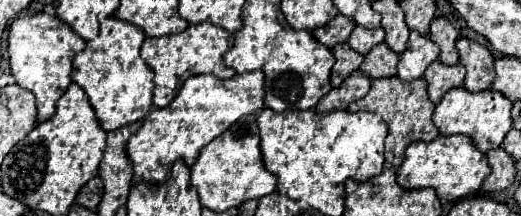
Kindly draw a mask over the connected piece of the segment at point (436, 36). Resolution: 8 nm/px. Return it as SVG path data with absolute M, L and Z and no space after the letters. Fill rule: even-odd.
M433 18L429 26L429 40L435 42L441 52L439 52L439 62L453 66L459 62L459 56L455 52L455 42L459 38L459 32L449 24L445 18Z

